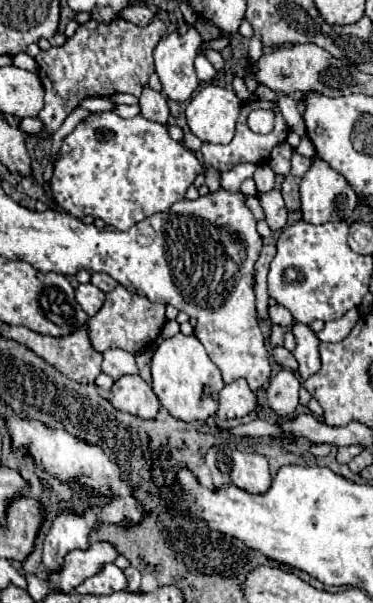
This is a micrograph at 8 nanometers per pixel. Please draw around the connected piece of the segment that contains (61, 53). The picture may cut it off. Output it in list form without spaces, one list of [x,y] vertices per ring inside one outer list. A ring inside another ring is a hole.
[[[153,18],[149,26],[135,26],[127,20],[115,20],[111,26],[89,20],[79,24],[77,32],[63,46],[41,50],[35,56],[39,66],[37,76],[45,88],[45,106],[37,114],[43,122],[43,132],[53,134],[87,96],[113,96],[127,92],[139,96],[155,72],[153,48],[165,34],[165,24]]]

